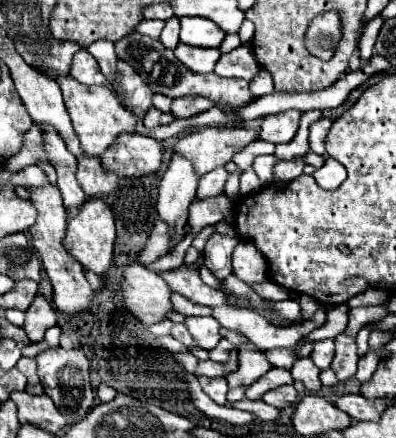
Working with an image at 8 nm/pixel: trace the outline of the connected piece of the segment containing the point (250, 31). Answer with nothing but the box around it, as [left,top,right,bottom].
[238,19,255,44]

